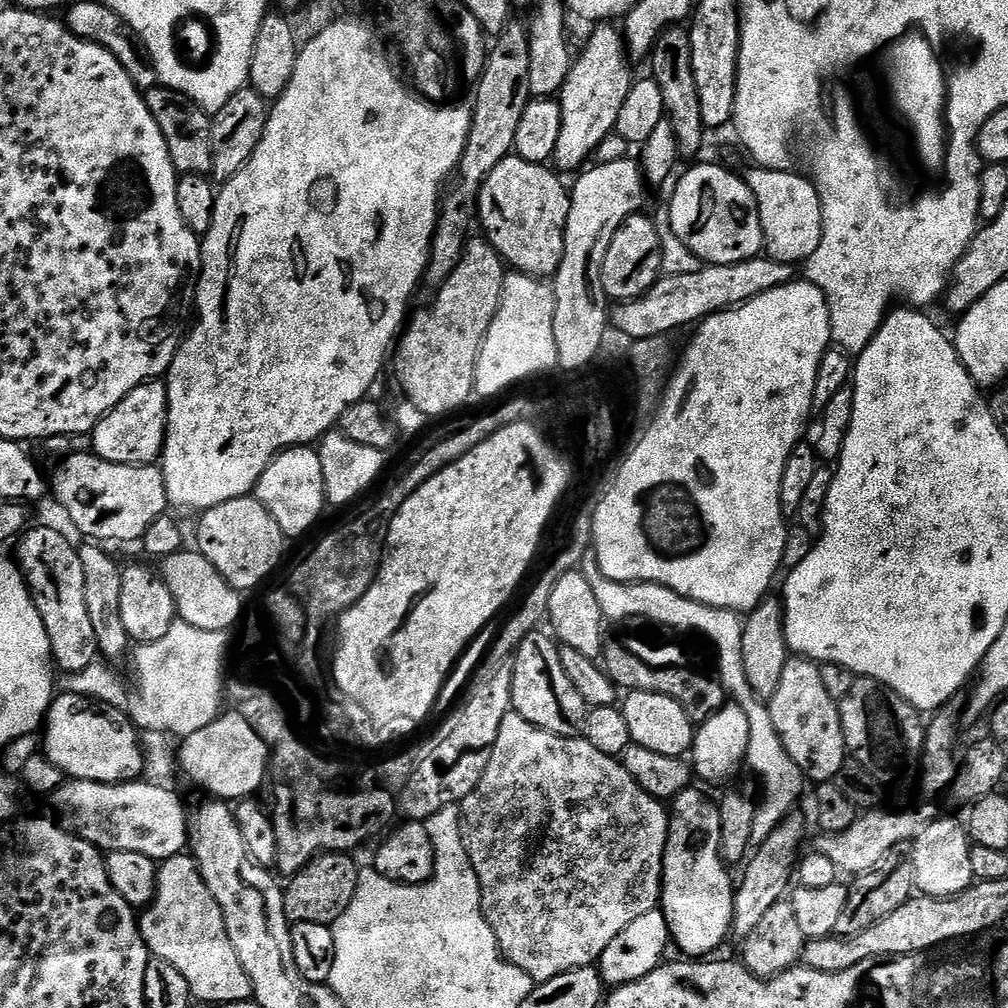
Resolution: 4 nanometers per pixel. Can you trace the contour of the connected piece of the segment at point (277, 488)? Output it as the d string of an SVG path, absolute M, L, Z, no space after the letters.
M301 446L279 452L270 462L270 466L262 470L254 495L262 502L262 506L266 506L266 510L270 510L274 522L278 522L285 537L292 538L310 531L315 526L316 519L323 514L324 508L326 509L319 451L312 446Z

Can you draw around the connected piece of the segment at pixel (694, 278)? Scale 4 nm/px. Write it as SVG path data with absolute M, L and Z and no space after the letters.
M757 258L743 260L737 264L709 264L697 273L661 275L656 285L646 294L633 300L617 303L610 312L611 327L617 328L629 341L655 336L667 336L675 333L675 328L695 325L715 312L726 312L737 308L766 290L774 290L783 284L791 284L794 279L793 265L783 264L777 260Z

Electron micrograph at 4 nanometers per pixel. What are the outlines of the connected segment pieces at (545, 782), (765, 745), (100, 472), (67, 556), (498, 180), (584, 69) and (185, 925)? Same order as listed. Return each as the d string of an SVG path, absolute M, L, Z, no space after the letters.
M515 710L502 718L502 727L498 730L498 738L494 742L494 750L490 754L490 766L486 766L486 774L482 774L482 782L470 795L462 801L464 817L460 820L460 832L464 835L464 848L468 851L467 863L472 865L474 874L478 874L480 883L480 901L486 922L490 922L490 930L494 930L494 938L500 947L500 955L508 960L522 974L526 974L536 984L550 982L550 978L558 978L558 974L566 974L570 970L591 968L599 961L601 954L630 926L630 922L638 922L646 914L657 911L660 903L660 885L664 883L664 851L668 841L669 809L661 801L646 794L642 786L630 778L623 763L615 756L602 754L602 750L594 750L590 742L574 736L550 734L522 718Z
M592 554L585 556L582 571L594 590L594 598L598 598L598 606L602 610L605 621L627 622L634 618L642 618L643 620L653 620L656 624L664 624L667 628L675 628L681 634L701 632L720 651L718 671L724 691L735 703L740 704L750 722L746 764L747 767L752 767L753 774L760 779L760 784L764 787L764 801L759 801L756 808L756 817L749 842L752 846L766 842L766 838L770 838L770 834L774 834L774 830L783 820L793 815L795 808L792 807L799 802L800 795L803 794L804 787L806 787L806 781L798 770L798 766L794 766L790 754L786 754L786 750L782 746L782 738L778 738L778 734L774 730L774 722L770 718L767 703L758 699L754 690L750 690L750 682L746 682L746 669L742 667L742 630L744 625L741 617L725 608L711 608L705 604L694 602L661 584L619 584L608 580L602 574L595 555Z
M91 451L68 456L50 476L50 488L68 520L89 541L143 541L150 522L169 511L163 471L156 464L122 466L106 462Z
M32 526L19 537L16 546L15 559L26 577L42 626L46 626L55 667L61 673L84 670L98 660L98 649L86 610L86 577L82 574L77 545L72 545L56 528Z
M515 154L502 158L502 162L498 162L498 166L494 166L494 170L490 170L488 175L488 181L480 187L480 195L476 197L476 211L478 213L478 224L479 227L484 227L488 233L486 233L486 239L491 244L492 249L497 252L500 259L504 261L505 265L509 269L515 270L517 273L526 276L535 276L537 278L552 278L556 275L559 270L559 263L562 262L563 254L563 236L564 227L567 222L567 215L570 212L571 198L569 196L569 189L564 188L564 184L559 180L561 177L557 175L555 171L548 164L535 164L534 162L526 162Z
M616 26L593 27L596 29L592 37L573 59L570 74L558 93L562 130L558 134L554 164L561 173L572 172L575 168L583 169L586 158L589 159L595 153L607 135L615 133L618 114L622 114L622 102L626 102L626 94L634 83L634 75L628 69L630 61L624 50L621 29L612 27Z
M191 855L172 856L159 865L156 873L156 894L152 897L151 904L143 909L138 923L149 953L157 960L170 962L170 966L176 967L182 973L182 978L186 978L192 991L193 1001L200 1003L201 1000L204 1004L226 1006L230 1002L253 999L252 983L246 970L242 970L242 962L238 962L238 954L234 954L234 946L226 934L222 910L218 902L214 902L214 894L210 894Z

